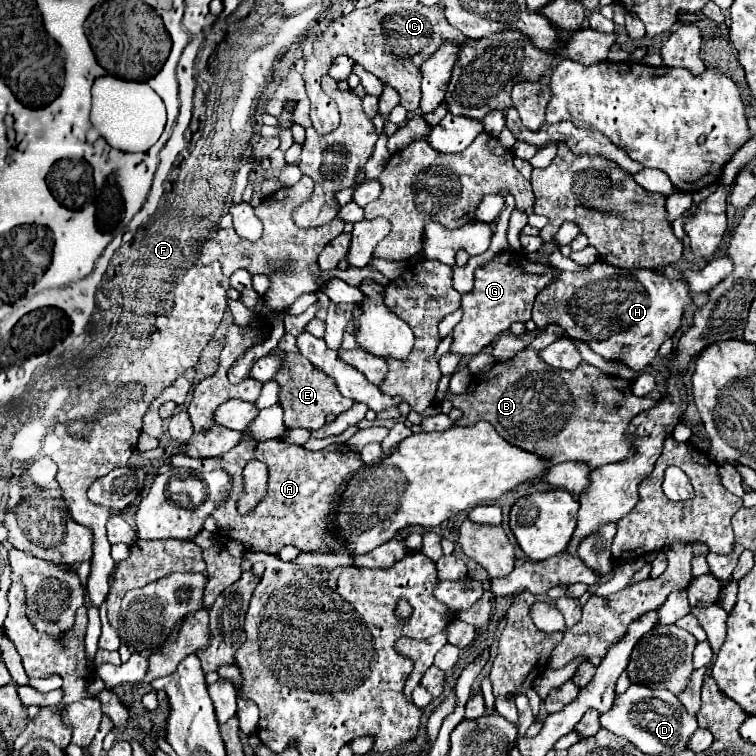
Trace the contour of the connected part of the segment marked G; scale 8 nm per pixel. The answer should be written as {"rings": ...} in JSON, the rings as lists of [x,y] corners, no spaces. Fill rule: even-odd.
{"rings":[[[512,250],[498,254],[494,260],[477,268],[474,275],[474,290],[462,296],[464,316],[460,324],[456,324],[454,328],[452,352],[458,352],[466,358],[474,356],[482,352],[494,338],[506,332],[510,324],[528,322],[536,294],[548,284],[556,282],[558,276],[560,276],[560,270],[548,264],[530,262],[524,258],[524,254],[520,258],[520,254]]]}

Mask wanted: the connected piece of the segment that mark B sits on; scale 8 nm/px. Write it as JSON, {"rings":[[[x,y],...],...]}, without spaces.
{"rings":[[[536,336],[528,348],[512,360],[496,362],[490,372],[472,376],[470,386],[462,394],[448,390],[446,400],[464,414],[460,426],[486,420],[512,446],[546,458],[550,466],[558,462],[584,462],[596,468],[634,456],[630,446],[632,438],[624,432],[636,414],[656,402],[634,396],[628,380],[610,378],[590,364],[580,364],[576,370],[546,366],[538,356],[544,346],[544,338],[540,340],[540,336]]]}

